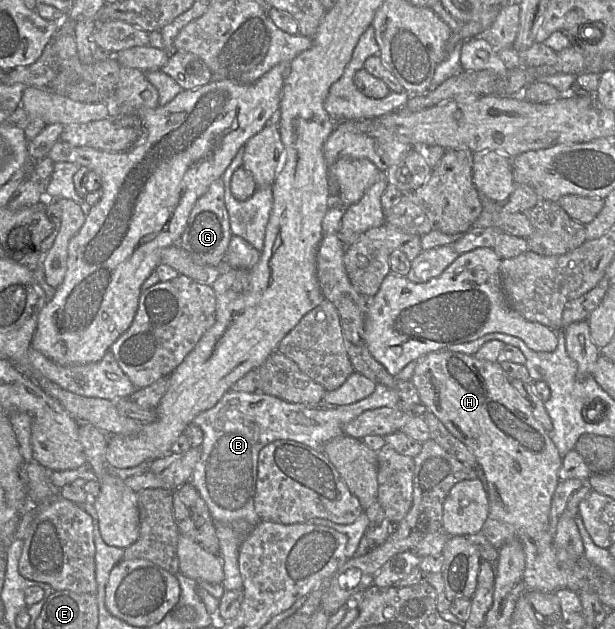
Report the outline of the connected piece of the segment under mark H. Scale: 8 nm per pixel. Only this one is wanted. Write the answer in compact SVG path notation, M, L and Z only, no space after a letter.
M446 349L431 352L417 360L411 378L420 403L473 453L478 467L483 472L489 514L480 532L498 550L507 542L519 539L525 551L526 564L522 578L525 588L554 593L558 589L567 589L567 572L559 564L548 532L552 497L560 481L558 472L562 465L562 457L549 433L534 418L510 380L498 362L479 360L474 356Z

